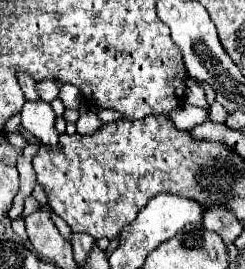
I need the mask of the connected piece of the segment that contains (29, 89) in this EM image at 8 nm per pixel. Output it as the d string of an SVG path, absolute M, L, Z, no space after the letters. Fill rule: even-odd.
M19 73L17 79L19 79L19 85L21 85L21 89L23 89L27 101L35 101L35 99L39 99L39 95L37 95L37 91L35 91L35 79L33 79L31 75L27 75L27 73Z

